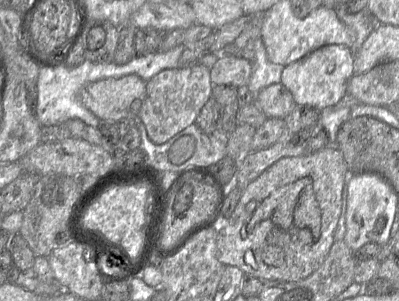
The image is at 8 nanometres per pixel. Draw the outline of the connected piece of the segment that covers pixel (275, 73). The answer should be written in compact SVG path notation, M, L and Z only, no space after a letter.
M258 36L254 42L254 58L251 64L252 74L247 87L255 99L262 89L272 84L280 83L285 66L269 61L260 36Z

